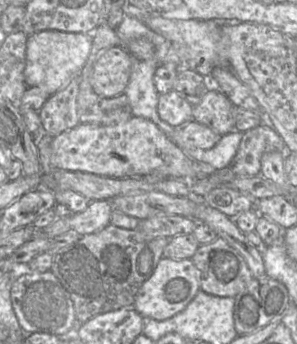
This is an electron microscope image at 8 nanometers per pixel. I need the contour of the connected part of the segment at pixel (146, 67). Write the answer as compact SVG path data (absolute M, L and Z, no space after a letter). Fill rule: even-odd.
M134 59L125 95L127 96L132 115L143 117L156 124L170 139L176 128L162 121L157 112L159 93L154 85L154 73L158 67L155 61Z

